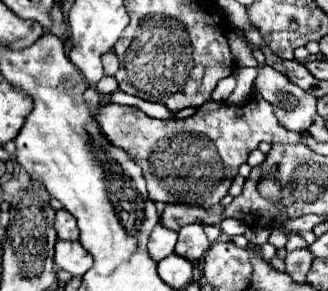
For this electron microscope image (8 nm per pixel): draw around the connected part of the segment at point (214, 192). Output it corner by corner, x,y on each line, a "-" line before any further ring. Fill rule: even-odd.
86,89
84,99
92,105
102,133
124,149
132,161
142,167
152,201
188,203
214,207
228,193
238,167
248,153
262,141
266,143
304,143
302,133
294,133
278,125
274,109
258,93
244,105
208,101
188,119
154,119
130,105
100,105
96,89

